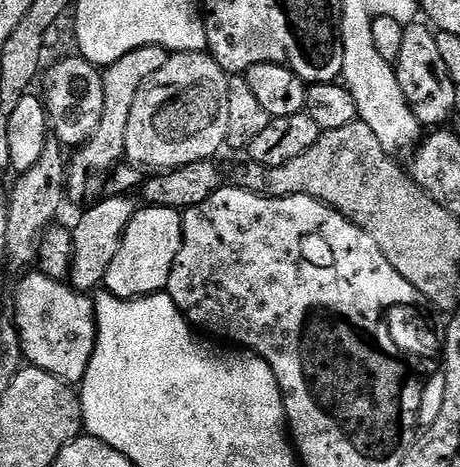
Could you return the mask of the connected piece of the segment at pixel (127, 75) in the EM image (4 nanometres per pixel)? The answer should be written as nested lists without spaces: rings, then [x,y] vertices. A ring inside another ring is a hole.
[[[145,45],[125,53],[125,57],[113,61],[113,65],[105,68],[105,113],[101,113],[101,125],[97,125],[97,133],[70,156],[67,165],[67,195],[70,198],[85,198],[91,191],[91,182],[98,175],[106,176],[124,158],[125,129],[129,129],[129,113],[133,113],[133,101],[137,101],[141,85],[145,85],[145,81],[149,81],[157,69],[164,67],[168,57],[169,53],[164,47]]]

